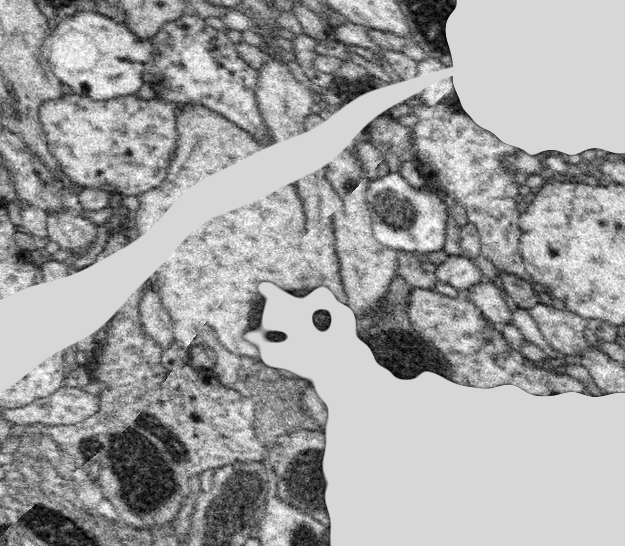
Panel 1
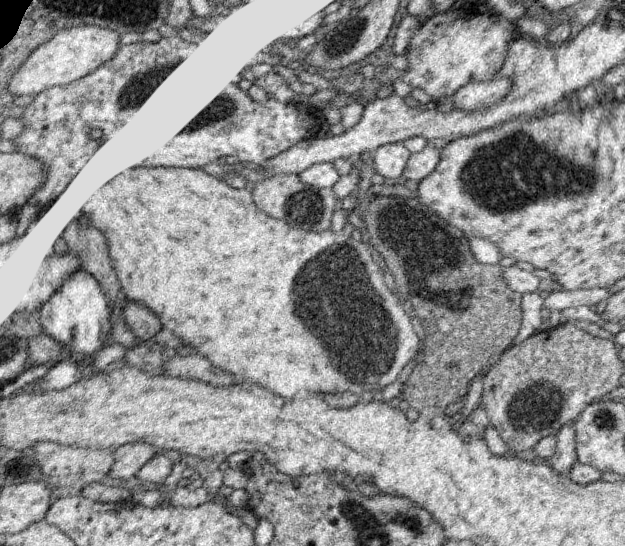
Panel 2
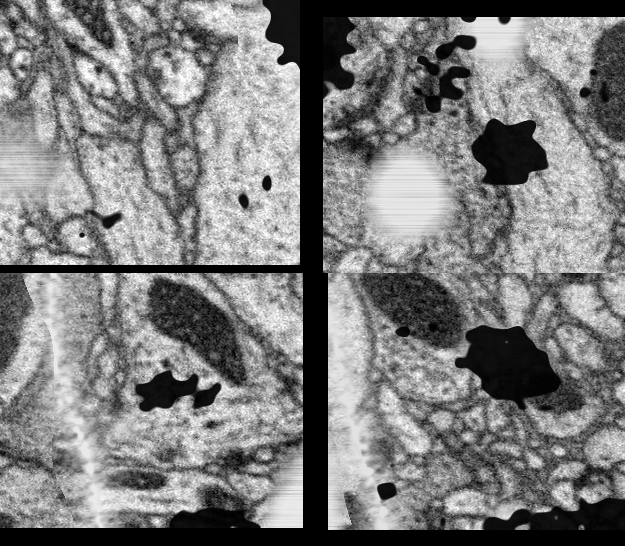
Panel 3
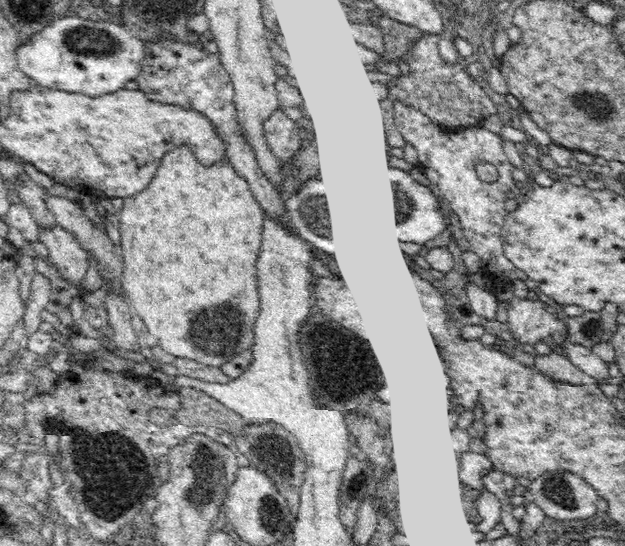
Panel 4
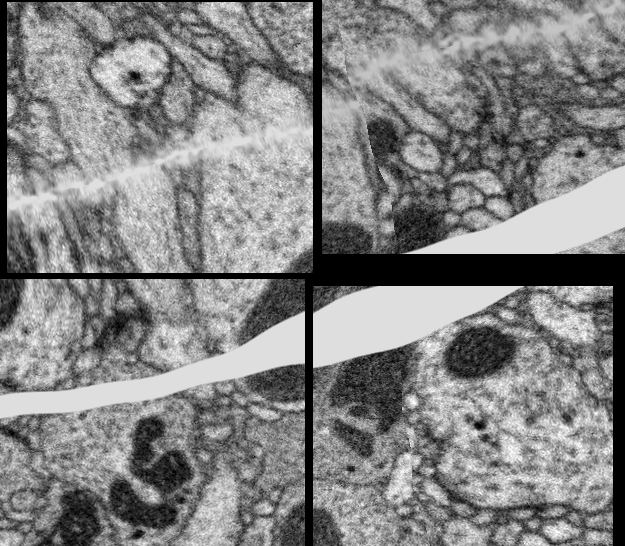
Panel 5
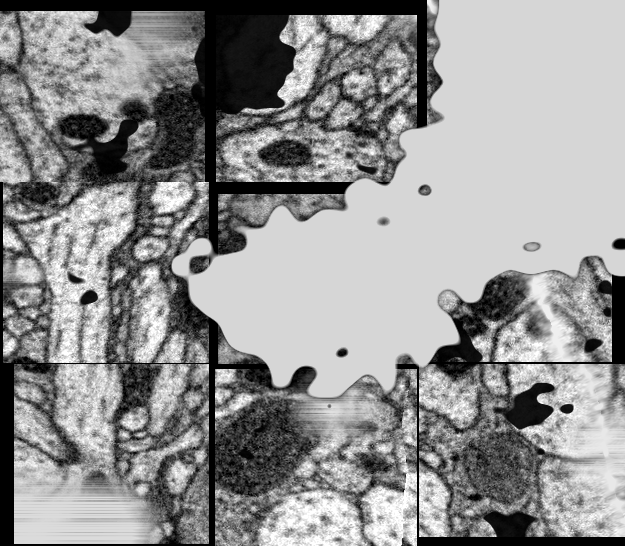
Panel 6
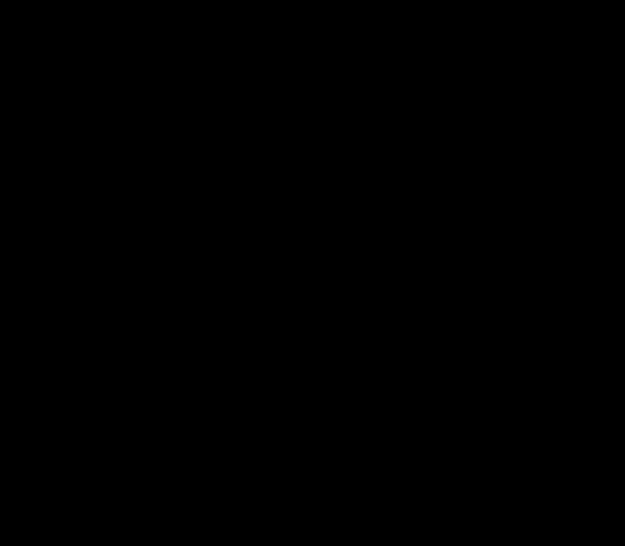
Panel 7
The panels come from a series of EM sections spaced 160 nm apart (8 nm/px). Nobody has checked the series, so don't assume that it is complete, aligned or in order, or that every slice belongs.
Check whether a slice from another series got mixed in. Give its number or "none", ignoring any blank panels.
6

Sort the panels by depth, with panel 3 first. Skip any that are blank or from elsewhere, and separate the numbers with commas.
3, 2, 5, 1, 4

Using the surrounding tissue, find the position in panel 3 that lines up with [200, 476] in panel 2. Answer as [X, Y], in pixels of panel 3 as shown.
[418, 34]

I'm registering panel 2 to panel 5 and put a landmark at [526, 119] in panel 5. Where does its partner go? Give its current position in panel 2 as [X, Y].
[338, 81]

